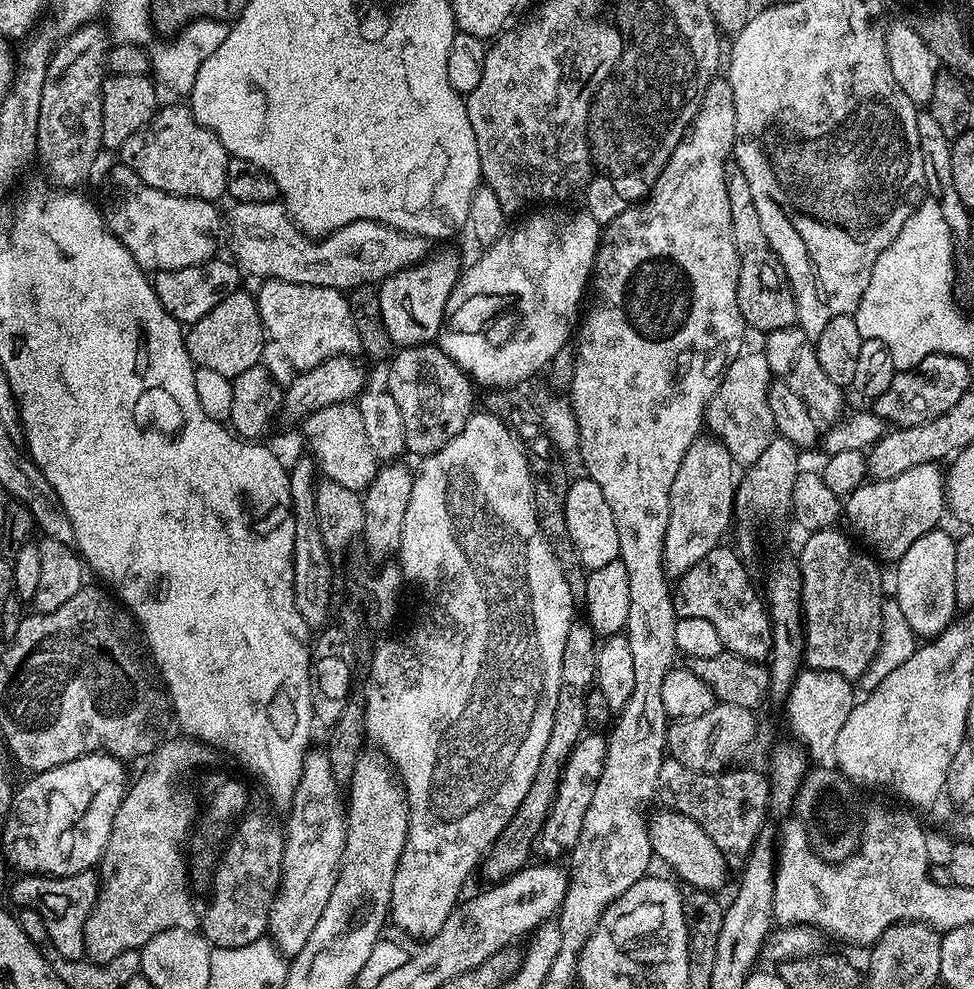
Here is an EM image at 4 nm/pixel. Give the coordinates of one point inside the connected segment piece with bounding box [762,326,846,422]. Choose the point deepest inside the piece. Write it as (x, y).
(791, 355)

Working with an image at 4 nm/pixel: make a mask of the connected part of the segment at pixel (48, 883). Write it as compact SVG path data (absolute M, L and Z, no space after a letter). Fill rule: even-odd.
M95 871L79 872L69 876L37 876L20 874L12 884L12 900L17 909L29 908L42 918L48 935L48 943L62 954L62 958L71 960L85 959L84 931L86 918L100 893L100 877Z

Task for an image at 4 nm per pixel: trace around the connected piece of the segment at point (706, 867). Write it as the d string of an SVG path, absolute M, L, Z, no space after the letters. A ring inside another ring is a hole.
M668 808L660 810L648 820L648 837L653 855L676 871L677 881L685 880L691 889L699 892L719 893L719 888L728 880L730 869L722 850L714 846L714 838L710 838L710 834L706 834L706 830L702 830L694 818Z

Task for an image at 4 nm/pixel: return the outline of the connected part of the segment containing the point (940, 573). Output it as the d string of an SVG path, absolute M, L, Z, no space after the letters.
M935 528L920 536L894 566L893 597L912 632L920 638L944 631L958 612L954 594L956 540L942 529Z

